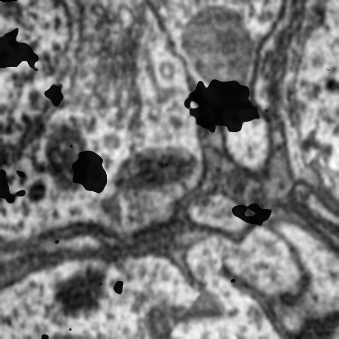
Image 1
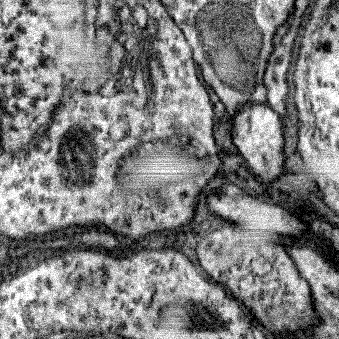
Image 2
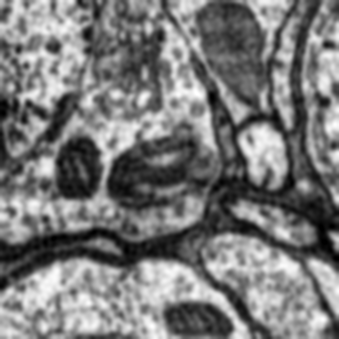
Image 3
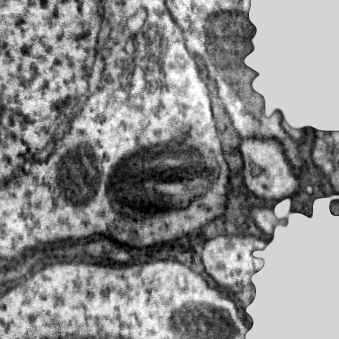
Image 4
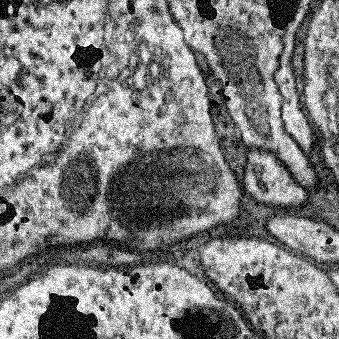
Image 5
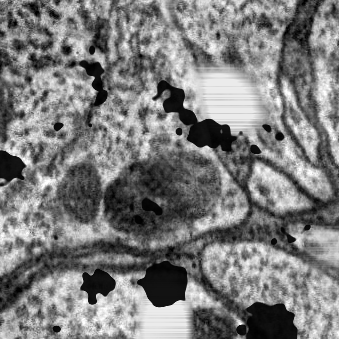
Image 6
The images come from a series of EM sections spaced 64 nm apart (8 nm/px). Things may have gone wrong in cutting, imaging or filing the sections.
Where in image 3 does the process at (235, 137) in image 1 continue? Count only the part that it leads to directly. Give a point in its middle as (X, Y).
(262, 145)

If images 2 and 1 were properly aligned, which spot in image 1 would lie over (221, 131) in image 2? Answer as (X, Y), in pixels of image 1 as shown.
(213, 142)

